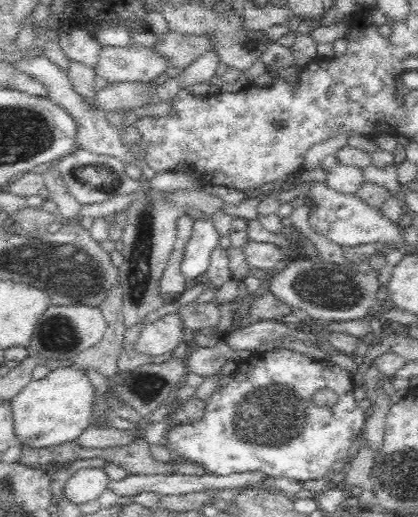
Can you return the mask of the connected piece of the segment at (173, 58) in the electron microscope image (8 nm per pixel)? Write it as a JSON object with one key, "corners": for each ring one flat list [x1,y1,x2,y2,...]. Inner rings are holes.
{"corners":[[175,32,162,35,154,48,169,67,184,70,210,50,211,43,207,37,187,36]]}

